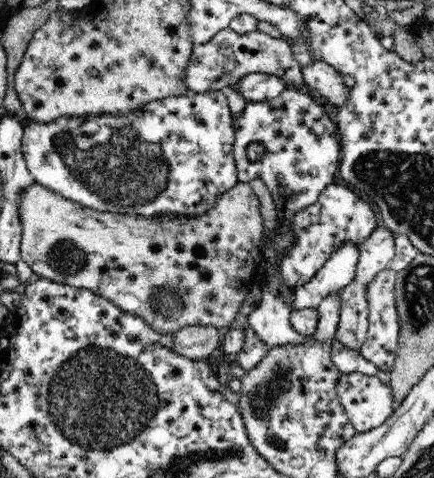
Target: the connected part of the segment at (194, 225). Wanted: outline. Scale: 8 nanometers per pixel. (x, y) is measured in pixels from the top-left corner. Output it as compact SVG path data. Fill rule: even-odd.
M239 182L234 188L224 192L224 195L220 196L220 205L216 205L216 209L212 209L212 213L208 213L208 217L200 217L200 221L188 221L188 225L176 225L176 221L160 221L160 225L148 225L148 221L132 221L132 217L112 217L112 213L96 213L94 209L84 208L40 184L28 185L20 192L18 217L22 231L21 259L31 266L33 273L38 274L41 278L53 279L58 283L90 289L104 298L110 298L124 312L139 314L158 332L171 330L171 333L175 335L186 325L212 325L223 331L229 323L234 321L242 303L249 299L248 292L257 283L255 274L262 255L260 241L262 241L262 233L264 233L264 224L262 224L259 198L252 190L252 186L246 182Z

